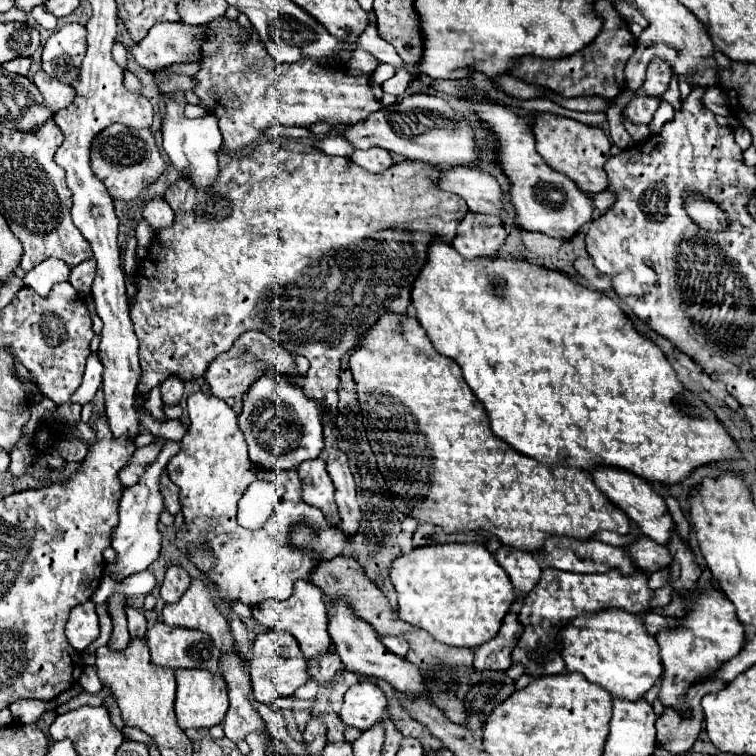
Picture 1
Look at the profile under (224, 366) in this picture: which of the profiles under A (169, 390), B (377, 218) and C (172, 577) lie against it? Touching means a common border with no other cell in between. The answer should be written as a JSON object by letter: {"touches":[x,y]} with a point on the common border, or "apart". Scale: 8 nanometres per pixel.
{"A":"apart","B":{"touches":[239,336]},"C":"apart"}

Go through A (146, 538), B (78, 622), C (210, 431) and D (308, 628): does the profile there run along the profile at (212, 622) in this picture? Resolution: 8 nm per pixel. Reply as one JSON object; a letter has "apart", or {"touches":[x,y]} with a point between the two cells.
{"A":"apart","B":"apart","C":{"touches":[208,583]},"D":"apart"}

